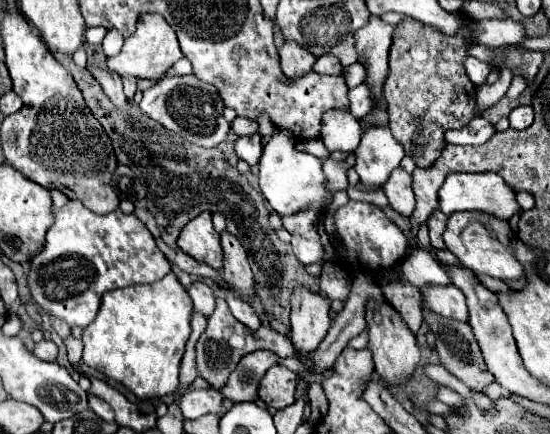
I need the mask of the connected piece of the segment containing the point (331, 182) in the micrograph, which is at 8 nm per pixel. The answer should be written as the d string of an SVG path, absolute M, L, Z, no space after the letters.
M351 153L343 161L335 161L331 157L323 159L323 171L327 175L327 187L331 187L331 193L347 189L347 171L353 167L355 167L355 153Z

